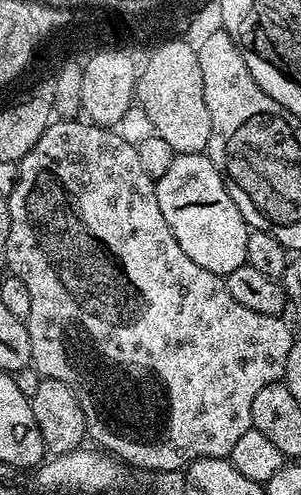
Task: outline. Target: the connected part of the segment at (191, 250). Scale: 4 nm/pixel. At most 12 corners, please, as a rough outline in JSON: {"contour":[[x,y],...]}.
{"contour":[[206,153],[157,178],[160,212],[192,263],[246,264],[252,230]]}

